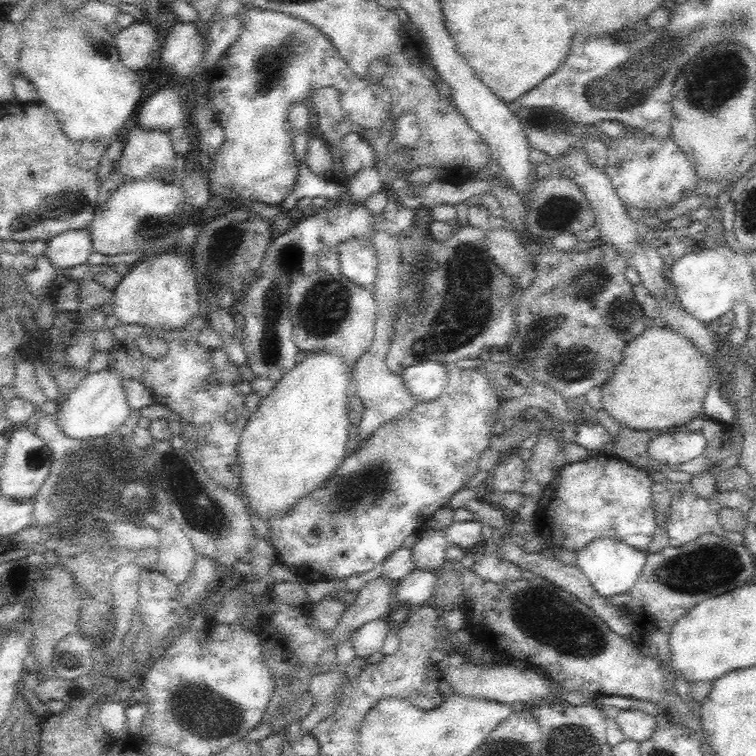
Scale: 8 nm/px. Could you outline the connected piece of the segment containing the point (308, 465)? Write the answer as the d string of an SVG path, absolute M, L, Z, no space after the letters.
M308 353L307 357L300 363L296 363L294 368L291 368L285 375L276 382L274 388L268 395L261 398L256 412L248 419L243 431L241 432L240 440L238 440L238 472L240 473L241 487L243 490L243 498L249 502L249 510L253 514L260 515L262 519L269 522L274 515L290 512L290 509L303 497L309 495L310 492L320 488L324 484L324 480L330 479L332 473L342 464L346 456L346 442L351 435L348 432L348 394L353 389L354 384L350 378L351 369L348 367L346 359L334 353Z

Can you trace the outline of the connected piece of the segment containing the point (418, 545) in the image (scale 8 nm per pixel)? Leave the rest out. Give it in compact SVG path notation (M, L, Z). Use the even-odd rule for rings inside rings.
M424 530L411 548L415 568L434 571L446 560L446 549L450 544L444 531Z

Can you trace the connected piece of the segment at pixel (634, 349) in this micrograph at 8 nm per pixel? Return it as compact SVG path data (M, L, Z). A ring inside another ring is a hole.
M651 324L624 348L621 363L614 369L612 376L601 384L601 402L603 409L619 422L620 426L650 431L654 435L659 430L680 426L702 416L703 398L712 381L706 357L689 339L670 328L660 328Z

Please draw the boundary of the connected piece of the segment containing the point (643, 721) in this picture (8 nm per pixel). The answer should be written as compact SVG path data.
M621 709L615 722L620 727L625 740L640 744L654 735L658 720L640 710Z

